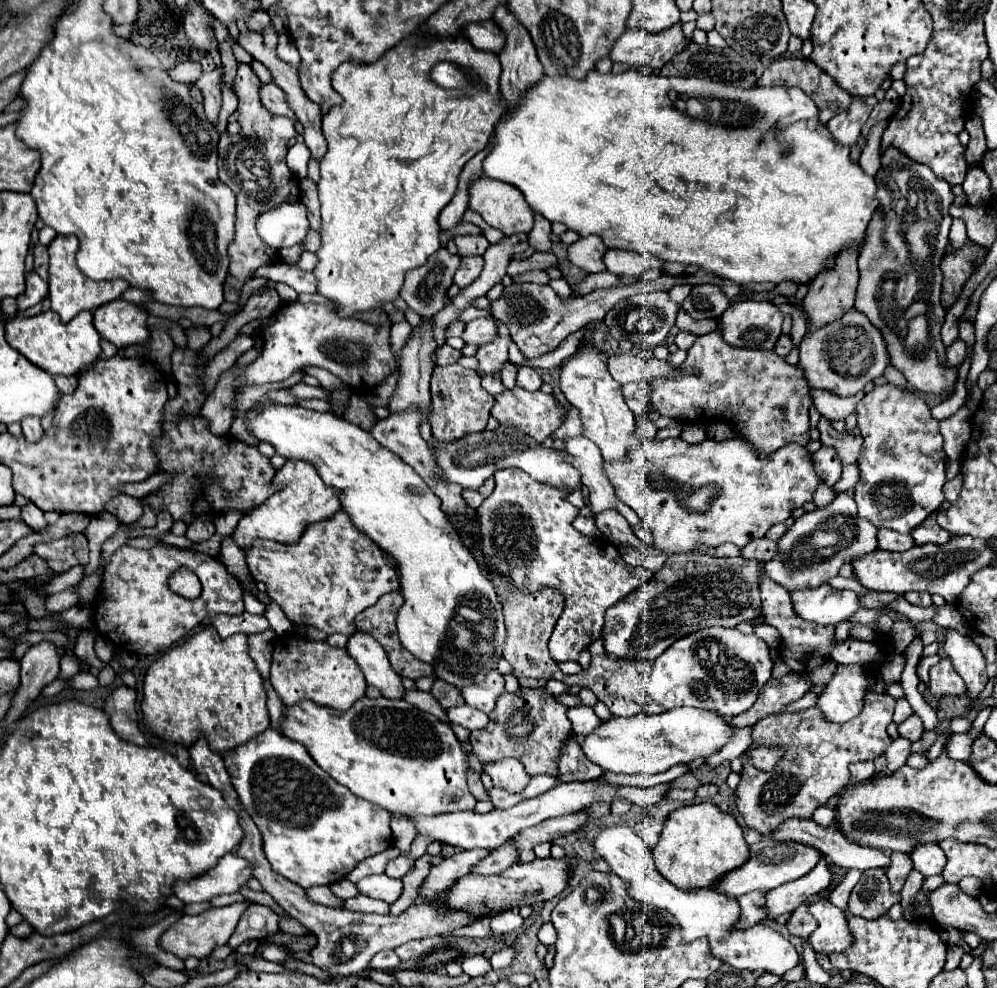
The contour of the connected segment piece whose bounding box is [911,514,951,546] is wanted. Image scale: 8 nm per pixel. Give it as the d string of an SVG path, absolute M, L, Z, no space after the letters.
M931 514L925 522L921 522L921 526L917 526L911 532L915 544L943 544L951 538L951 534L945 534L945 530L941 530L935 522L935 514Z

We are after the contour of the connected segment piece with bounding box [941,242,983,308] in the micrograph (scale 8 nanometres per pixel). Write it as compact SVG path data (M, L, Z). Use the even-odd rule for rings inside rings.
M967 242L961 250L953 252L951 248L947 248L947 254L941 262L941 270L945 274L943 280L943 306L947 304L947 308L951 308L955 304L955 300L961 296L961 286L967 282L967 278L971 276L971 264L973 258L977 254L981 254L981 246Z

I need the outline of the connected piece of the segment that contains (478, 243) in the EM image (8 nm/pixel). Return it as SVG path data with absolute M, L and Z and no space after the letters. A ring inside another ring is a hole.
M467 234L467 236L455 236L455 246L461 256L481 256L485 248L489 248L489 242L483 234Z

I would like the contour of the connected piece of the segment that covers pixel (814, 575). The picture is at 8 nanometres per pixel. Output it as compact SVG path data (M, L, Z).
M839 494L835 500L815 512L807 512L795 520L795 524L779 540L779 554L765 562L765 572L769 578L779 582L785 590L793 592L799 588L821 586L829 578L839 574L839 568L861 554L877 550L877 528L857 514L857 504L851 496Z

